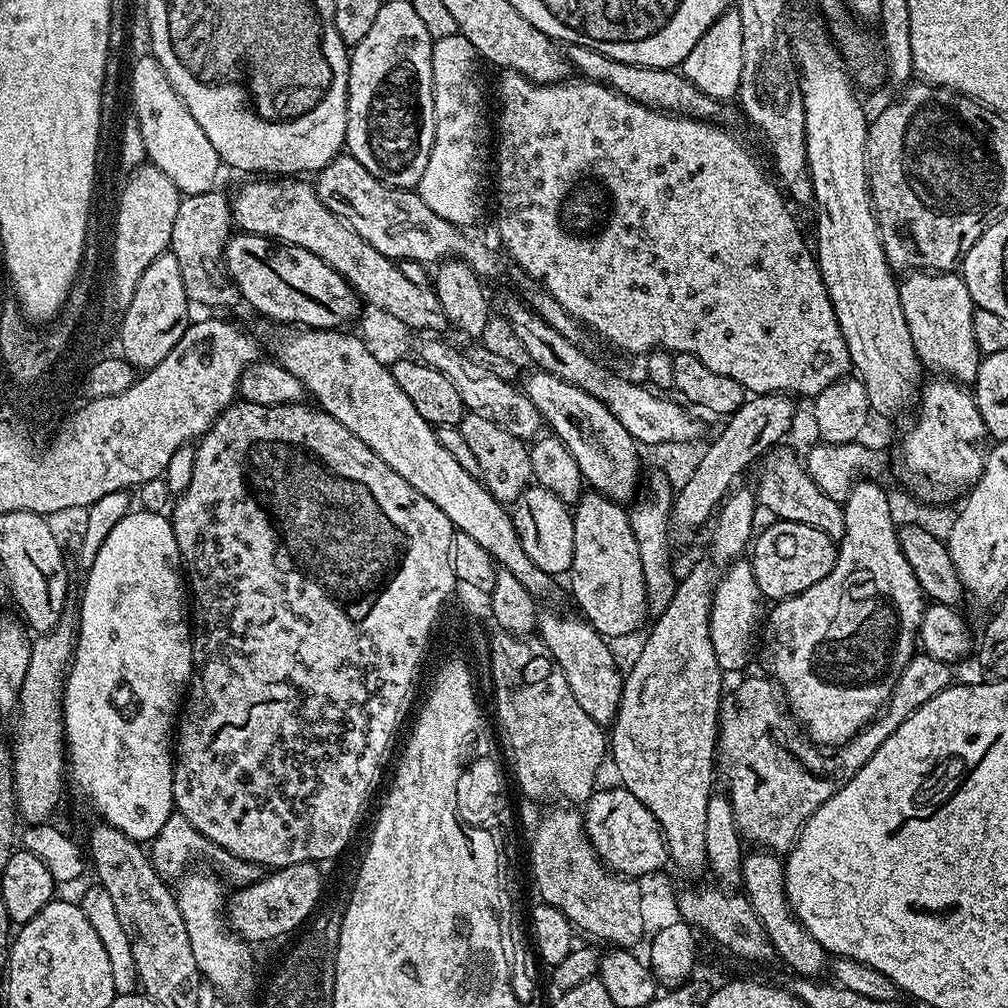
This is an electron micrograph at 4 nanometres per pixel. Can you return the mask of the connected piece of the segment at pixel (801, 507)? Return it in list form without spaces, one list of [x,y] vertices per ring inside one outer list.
[[[777,446],[763,457],[764,469],[760,472],[760,481],[754,484],[761,509],[773,512],[776,520],[802,522],[825,532],[832,540],[840,541],[844,536],[844,510],[841,501],[830,498],[818,490],[818,486],[804,469],[803,459],[795,456],[785,446]]]

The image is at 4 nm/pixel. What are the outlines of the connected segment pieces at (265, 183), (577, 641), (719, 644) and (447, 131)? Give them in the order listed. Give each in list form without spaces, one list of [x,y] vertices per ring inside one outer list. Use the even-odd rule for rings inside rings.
[[[252,178],[249,180],[252,181],[242,185],[237,190],[236,197],[233,195],[230,200],[232,218],[235,227],[241,233],[267,236],[273,242],[310,250],[310,254],[322,258],[322,262],[326,262],[334,270],[338,270],[338,274],[342,274],[342,278],[346,278],[346,282],[356,291],[357,296],[365,305],[381,308],[389,314],[394,314],[399,321],[405,323],[409,330],[428,328],[424,330],[432,334],[440,334],[443,333],[443,328],[449,327],[448,320],[444,317],[442,310],[442,302],[438,302],[435,291],[431,287],[414,286],[414,282],[410,282],[410,278],[406,278],[406,274],[402,274],[397,261],[378,254],[378,250],[374,250],[374,246],[370,246],[370,242],[366,242],[366,238],[362,238],[347,222],[337,218],[324,205],[322,198],[318,198],[315,187],[309,181],[308,184],[304,181],[307,179]]]
[[[560,612],[539,613],[538,636],[552,651],[558,666],[562,666],[578,706],[582,706],[582,710],[586,710],[586,714],[590,714],[596,724],[611,725],[620,705],[624,676],[616,669],[616,656],[608,649],[609,641],[595,632],[591,624],[579,615],[563,616]]]
[[[741,558],[723,569],[716,593],[712,595],[710,610],[710,640],[714,642],[714,654],[718,658],[721,673],[740,672],[758,652],[758,637],[766,616],[766,604],[758,590],[758,582],[752,573],[752,565]]]
[[[447,36],[432,46],[432,93],[434,94],[434,146],[430,150],[430,162],[422,170],[418,191],[422,202],[446,218],[446,222],[467,229],[484,212],[484,183],[490,180],[490,136],[488,140],[488,100],[484,97],[484,76],[480,73],[482,57],[466,37]]]

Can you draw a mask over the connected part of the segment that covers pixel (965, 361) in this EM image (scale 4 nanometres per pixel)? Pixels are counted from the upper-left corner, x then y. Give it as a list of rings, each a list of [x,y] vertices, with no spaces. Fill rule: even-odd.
[[[916,270],[905,276],[908,277],[898,284],[902,314],[906,314],[906,326],[910,326],[910,338],[921,365],[927,371],[929,368],[932,374],[939,374],[957,384],[971,385],[982,357],[974,342],[974,305],[963,275],[952,270],[933,273]]]

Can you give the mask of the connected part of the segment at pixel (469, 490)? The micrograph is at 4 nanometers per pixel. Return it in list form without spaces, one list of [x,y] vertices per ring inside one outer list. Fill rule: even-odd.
[[[284,326],[279,330],[281,332],[272,336],[271,355],[276,363],[290,370],[290,374],[294,374],[294,378],[302,382],[305,391],[317,400],[312,399],[321,409],[337,419],[342,426],[346,426],[350,433],[362,438],[362,442],[366,442],[366,446],[370,446],[370,450],[374,450],[374,454],[378,454],[378,458],[382,458],[382,462],[386,462],[390,470],[411,480],[416,494],[426,494],[426,498],[430,498],[430,502],[434,502],[434,506],[438,506],[438,510],[442,510],[442,514],[450,518],[456,532],[470,534],[470,538],[474,538],[474,542],[478,542],[482,550],[492,555],[500,568],[510,570],[510,574],[514,574],[514,578],[518,578],[518,582],[522,582],[522,586],[526,586],[532,596],[543,598],[555,594],[557,577],[534,566],[534,558],[530,558],[530,554],[522,550],[522,542],[516,533],[511,511],[494,499],[477,477],[466,474],[466,470],[458,466],[458,461],[450,455],[450,450],[446,450],[446,446],[438,442],[436,428],[428,424],[426,418],[418,414],[418,410],[414,410],[414,402],[410,402],[410,398],[406,398],[405,392],[398,387],[398,382],[394,382],[391,367],[378,362],[359,335],[352,333],[351,336],[348,330],[334,328]]]

